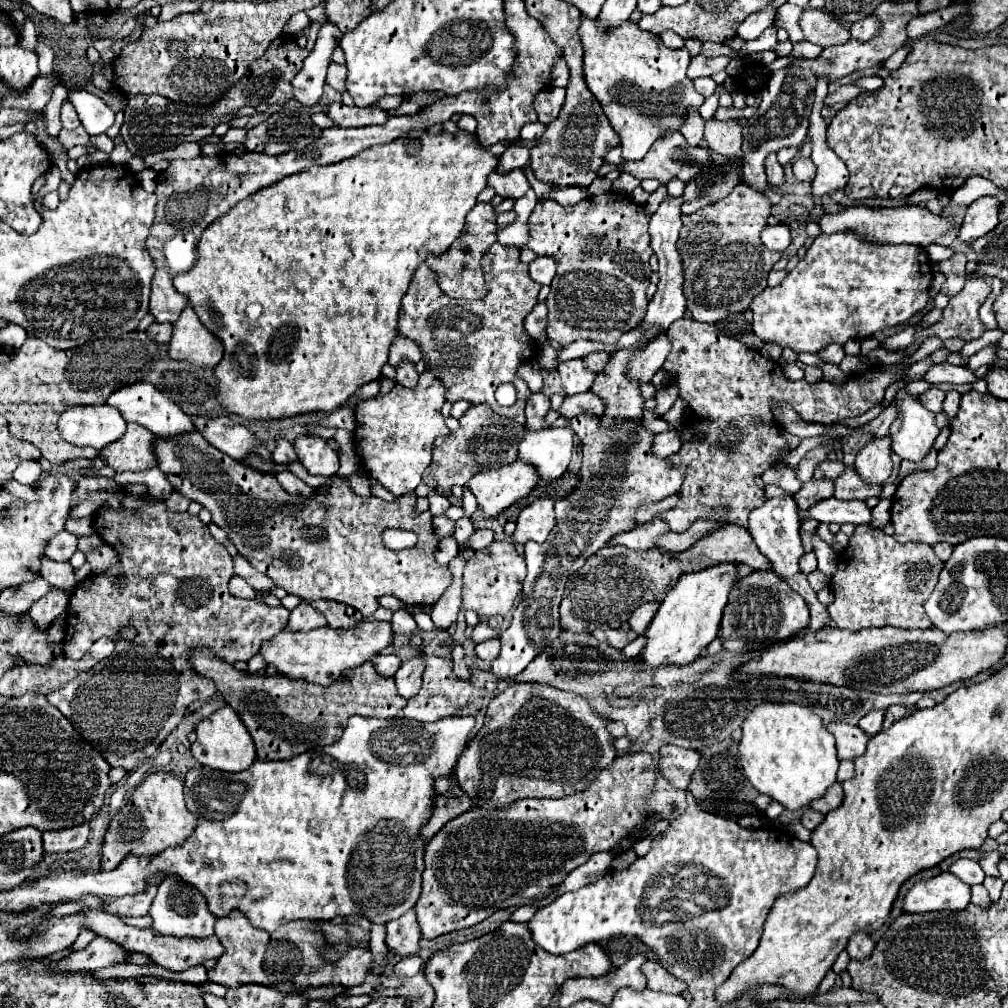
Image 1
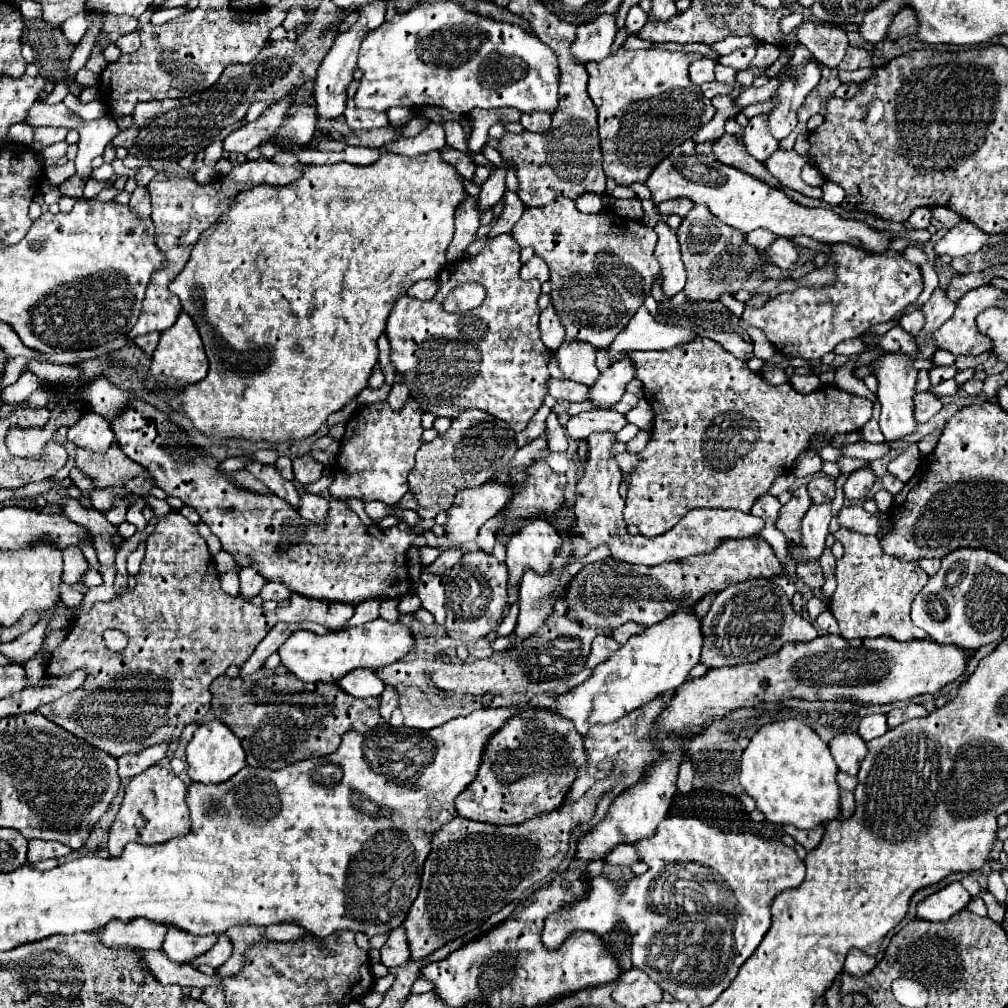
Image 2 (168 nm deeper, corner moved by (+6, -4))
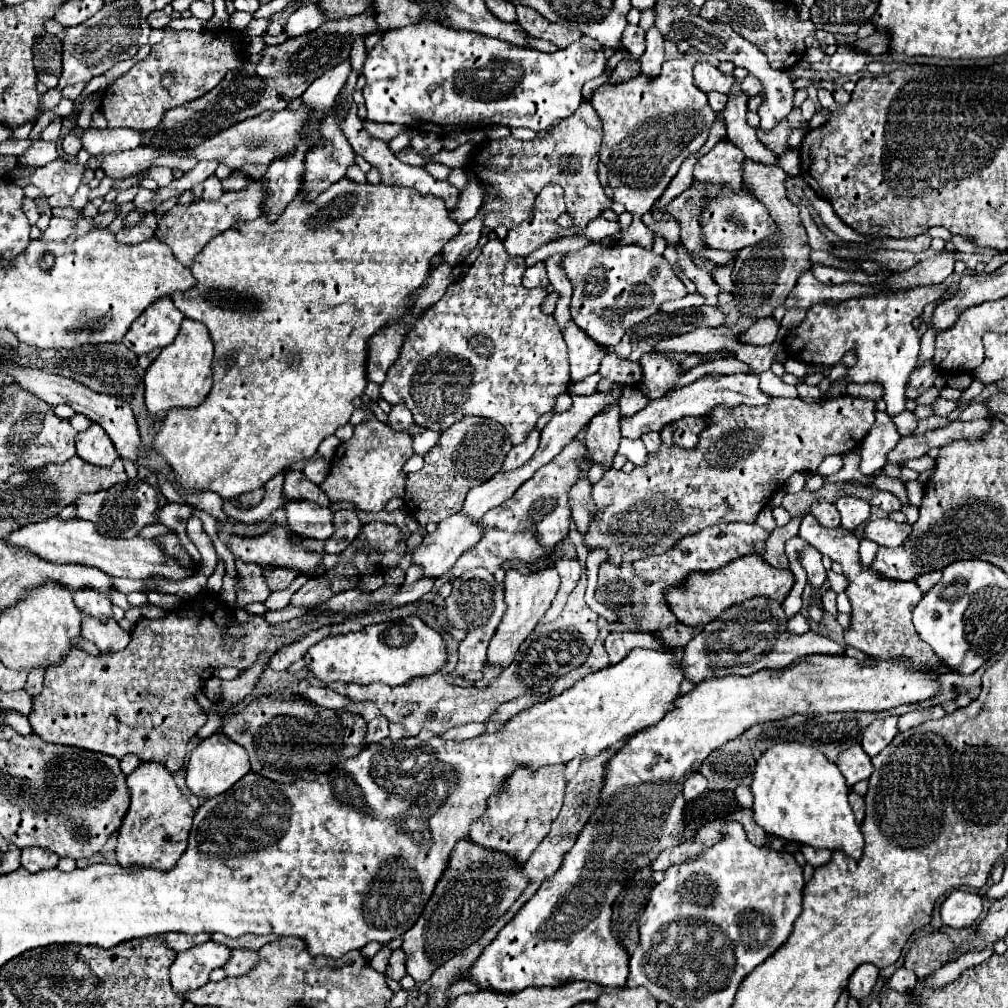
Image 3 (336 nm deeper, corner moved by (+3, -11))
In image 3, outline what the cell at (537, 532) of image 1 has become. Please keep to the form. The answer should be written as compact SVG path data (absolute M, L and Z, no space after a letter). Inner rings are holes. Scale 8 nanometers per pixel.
M555 567L537 571L537 573L529 573L529 575L523 575L523 573L515 571L515 569L507 571L507 577L505 577L505 603L507 603L507 611L505 611L503 621L497 627L491 643L489 643L487 663L491 667L503 669L505 665L513 663L513 657L515 657L519 645L525 641L525 637L529 637L529 633L535 629L539 619L549 609L555 593L557 593L557 587L559 587L559 573L557 573Z

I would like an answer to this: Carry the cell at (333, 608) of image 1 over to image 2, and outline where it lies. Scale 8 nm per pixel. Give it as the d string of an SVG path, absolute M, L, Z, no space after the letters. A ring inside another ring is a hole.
M172 512L172 514L168 514L166 518L162 518L162 520L156 524L154 532L146 539L146 556L144 556L144 560L142 560L136 586L134 586L132 590L128 590L126 596L116 596L112 602L96 602L88 612L80 612L80 614L72 620L72 626L70 626L70 630L68 630L68 636L66 636L64 642L52 652L52 656L50 656L50 660L48 660L48 668L46 668L46 674L48 674L48 676L70 674L70 672L76 670L76 668L86 668L86 670L88 670L86 684L82 686L82 690L86 692L86 698L78 698L78 700L84 700L84 714L78 714L78 712L76 712L76 708L74 708L74 704L72 704L72 700L70 700L68 696L66 696L66 698L60 698L60 700L56 700L56 702L52 702L52 704L40 706L36 712L40 712L42 716L46 716L48 720L52 720L54 724L62 726L64 730L68 730L68 732L72 732L74 736L78 736L78 738L90 742L92 746L96 746L98 750L102 750L102 752L106 752L106 754L110 754L110 756L114 756L114 758L120 758L120 756L124 756L124 754L136 754L136 752L140 752L140 746L154 746L154 744L160 744L160 742L178 740L178 736L180 736L180 732L182 732L182 728L184 728L186 724L192 724L192 722L202 720L202 718L208 714L208 710L210 710L210 698L212 698L212 694L210 694L210 684L214 682L214 678L218 678L220 674L224 674L224 672L228 670L228 666L232 666L232 664L242 666L242 664L246 662L246 658L250 658L250 654L252 654L252 652L256 650L256 646L262 642L262 638L264 638L278 622L304 622L304 620L312 620L312 622L322 624L322 626L326 626L326 628L330 628L330 630L342 630L342 628L346 626L346 622L348 622L352 616L354 616L354 606L346 606L346 604L342 604L342 602L324 602L324 600L312 600L312 598L300 596L300 600L298 600L298 598L290 598L286 606L278 606L274 612L268 612L268 610L264 610L264 608L258 608L258 606L254 606L254 604L248 604L246 600L242 600L242 598L238 598L238 596L226 594L226 592L222 590L222 586L220 586L220 574L218 574L216 564L214 564L214 556L210 554L208 544L206 544L206 540L200 536L196 524L188 522L188 518L184 518L180 512ZM106 628L118 628L118 630L128 632L130 642L128 642L128 646L126 646L122 652L112 652L112 650L106 648L106 644L104 644L104 640L102 640L102 632L104 632Z

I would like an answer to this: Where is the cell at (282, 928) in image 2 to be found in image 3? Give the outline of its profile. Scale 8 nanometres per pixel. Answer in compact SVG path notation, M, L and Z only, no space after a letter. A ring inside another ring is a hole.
M213 935L213 941L217 943L225 943L229 949L253 949L259 951L265 943L271 943L279 939L277 935L243 935L239 939L229 939L229 937L221 937L221 935Z

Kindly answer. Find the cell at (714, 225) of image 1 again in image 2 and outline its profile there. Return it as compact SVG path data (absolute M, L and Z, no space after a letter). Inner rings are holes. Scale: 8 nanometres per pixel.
M694 206L688 216L682 218L678 228L678 242L682 250L682 262L688 272L688 282L684 286L686 300L696 302L716 302L722 294L736 294L742 290L744 282L752 272L760 272L766 278L782 278L780 268L762 260L760 252L746 242L746 236L732 226L724 226L720 218L714 218L706 206Z

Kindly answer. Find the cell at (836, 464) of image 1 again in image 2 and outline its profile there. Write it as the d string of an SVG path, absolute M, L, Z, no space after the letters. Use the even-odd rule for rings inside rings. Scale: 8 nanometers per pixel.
M816 476L808 482L808 492L814 502L828 502L836 496L836 484L828 476Z

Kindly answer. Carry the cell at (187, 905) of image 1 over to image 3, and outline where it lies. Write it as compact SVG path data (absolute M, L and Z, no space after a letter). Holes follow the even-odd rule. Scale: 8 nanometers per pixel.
M207 941L193 949L181 951L171 965L173 991L185 999L185 993L205 985L209 981L209 973L227 963L229 953L229 947L215 941Z

